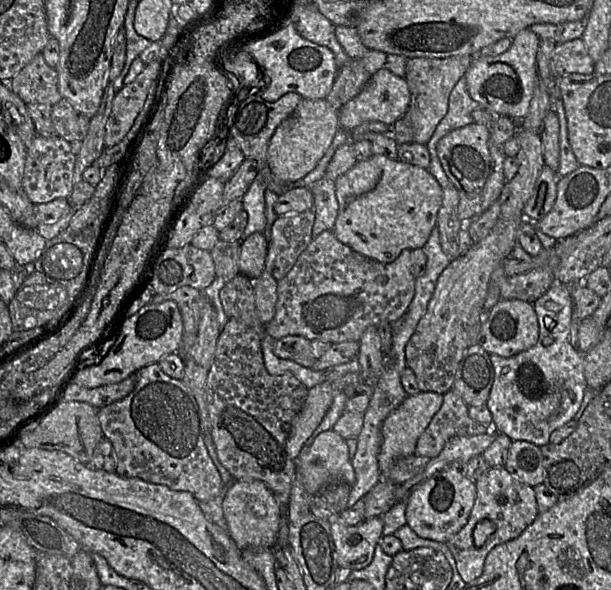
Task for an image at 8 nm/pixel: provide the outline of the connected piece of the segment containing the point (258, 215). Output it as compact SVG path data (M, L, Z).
M258 172L249 189L241 198L243 210L248 215L243 238L255 232L264 234L267 226L265 190L265 182Z

